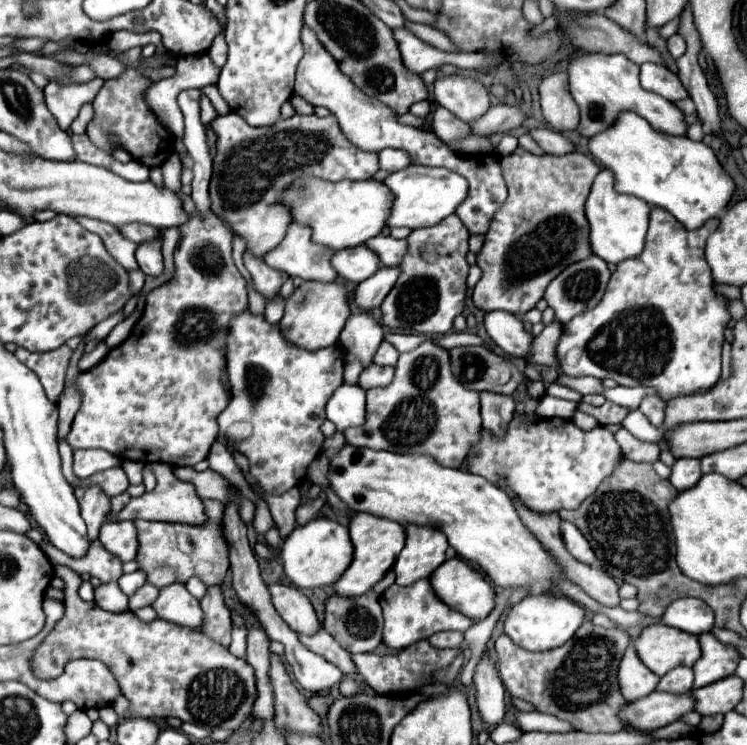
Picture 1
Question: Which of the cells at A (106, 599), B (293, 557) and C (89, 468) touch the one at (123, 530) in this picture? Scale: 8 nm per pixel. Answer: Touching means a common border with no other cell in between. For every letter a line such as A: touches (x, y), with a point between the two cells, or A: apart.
A: apart
B: apart
C: apart

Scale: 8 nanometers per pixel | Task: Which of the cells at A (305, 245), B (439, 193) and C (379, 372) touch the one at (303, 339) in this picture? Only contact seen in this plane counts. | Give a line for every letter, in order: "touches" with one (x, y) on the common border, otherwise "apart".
A: touches (320, 281)
B: apart
C: apart

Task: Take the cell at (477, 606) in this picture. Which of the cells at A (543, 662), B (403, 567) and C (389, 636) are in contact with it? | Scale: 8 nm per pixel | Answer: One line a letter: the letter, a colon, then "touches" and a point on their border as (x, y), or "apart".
A: apart
B: touches (436, 568)
C: touches (446, 602)

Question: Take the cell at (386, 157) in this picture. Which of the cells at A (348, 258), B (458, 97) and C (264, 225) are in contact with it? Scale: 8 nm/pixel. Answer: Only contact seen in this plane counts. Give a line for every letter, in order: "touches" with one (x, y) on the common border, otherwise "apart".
A: apart
B: apart
C: touches (378, 161)

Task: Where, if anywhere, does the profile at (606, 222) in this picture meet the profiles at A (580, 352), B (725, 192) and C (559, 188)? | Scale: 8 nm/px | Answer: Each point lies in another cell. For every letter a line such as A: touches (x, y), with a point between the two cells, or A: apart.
A: touches (643, 241)
B: touches (624, 193)
C: touches (584, 212)

